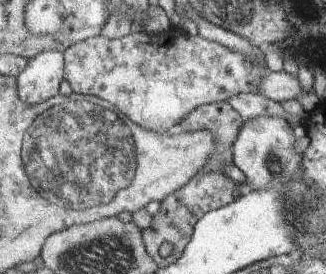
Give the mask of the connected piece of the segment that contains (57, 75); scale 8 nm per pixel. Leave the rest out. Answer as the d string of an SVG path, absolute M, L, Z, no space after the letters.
M49 51L37 55L17 79L20 97L31 106L56 97L66 79L65 52Z

